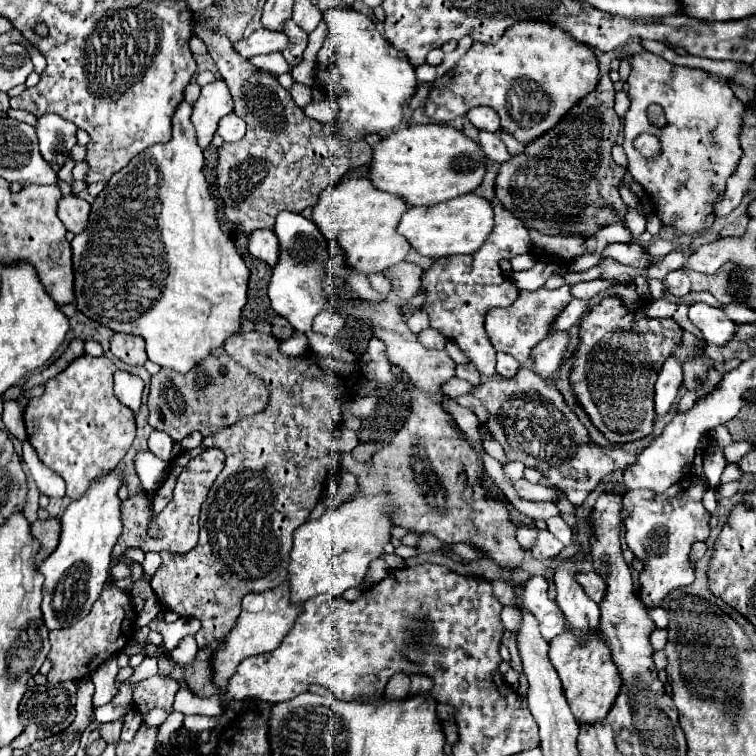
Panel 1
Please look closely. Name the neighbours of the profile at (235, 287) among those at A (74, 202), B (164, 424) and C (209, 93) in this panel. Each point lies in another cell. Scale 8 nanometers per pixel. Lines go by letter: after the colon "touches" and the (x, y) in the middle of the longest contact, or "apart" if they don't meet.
A: touches (88, 221)
B: touches (194, 365)
C: touches (195, 129)

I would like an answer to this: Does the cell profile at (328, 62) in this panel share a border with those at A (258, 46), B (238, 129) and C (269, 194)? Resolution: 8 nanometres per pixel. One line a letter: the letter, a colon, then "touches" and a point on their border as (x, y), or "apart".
A: apart
B: apart
C: touches (338, 141)

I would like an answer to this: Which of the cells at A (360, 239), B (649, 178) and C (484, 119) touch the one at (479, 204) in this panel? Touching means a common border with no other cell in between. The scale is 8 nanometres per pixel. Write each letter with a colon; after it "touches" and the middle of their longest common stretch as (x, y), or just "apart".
A: touches (401, 233)
B: apart
C: apart

